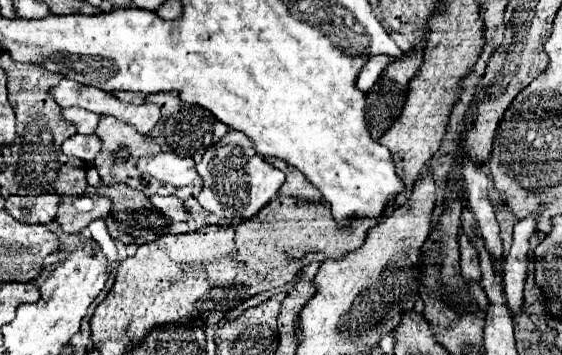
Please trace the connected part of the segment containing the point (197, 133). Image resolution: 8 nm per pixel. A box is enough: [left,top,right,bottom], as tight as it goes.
[114,91,230,159]

